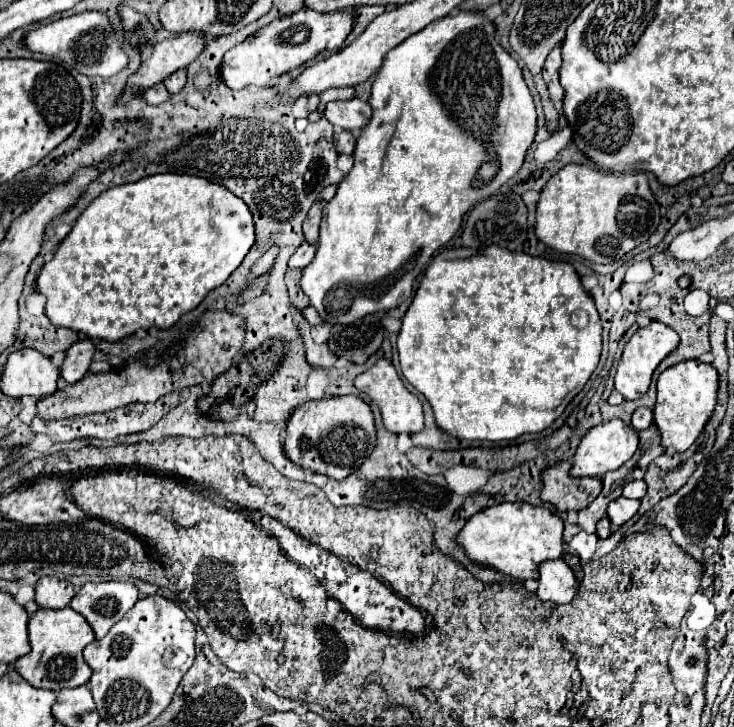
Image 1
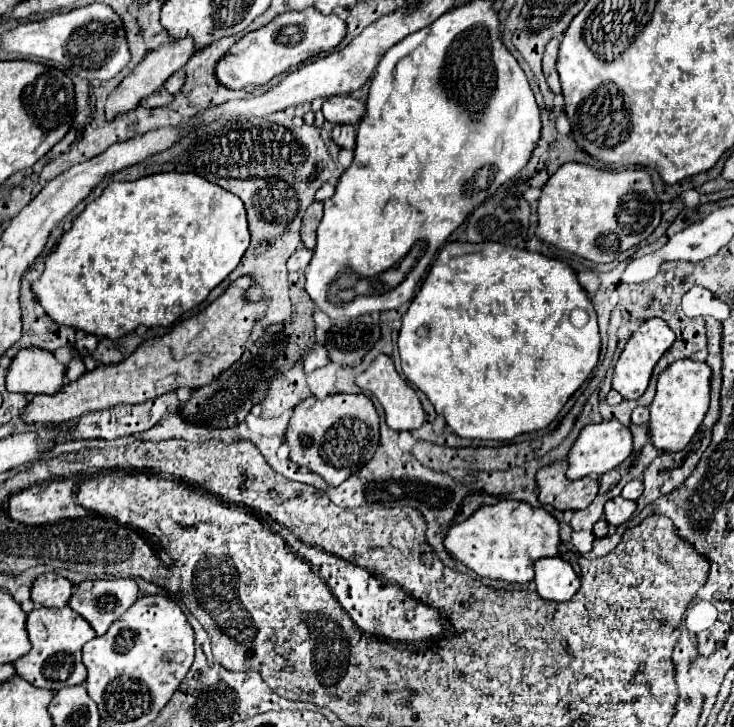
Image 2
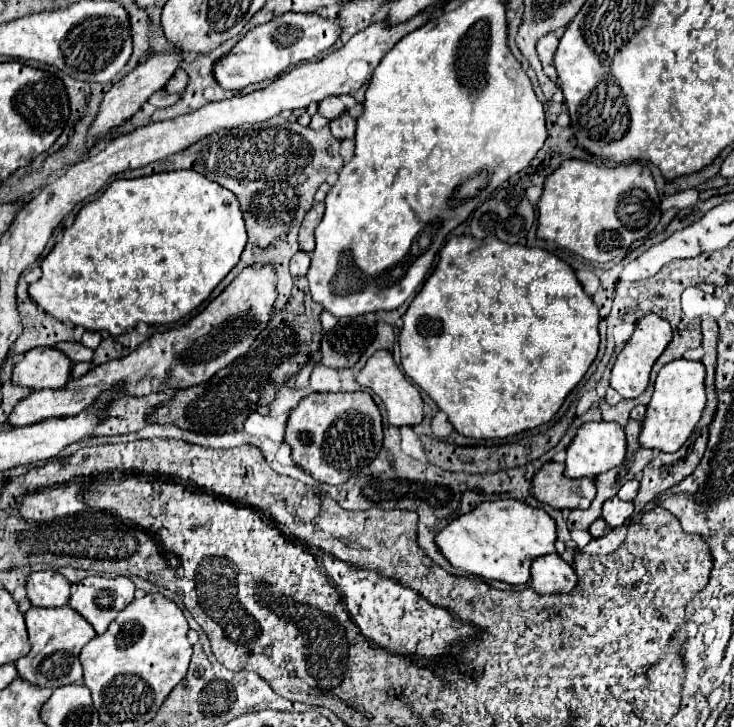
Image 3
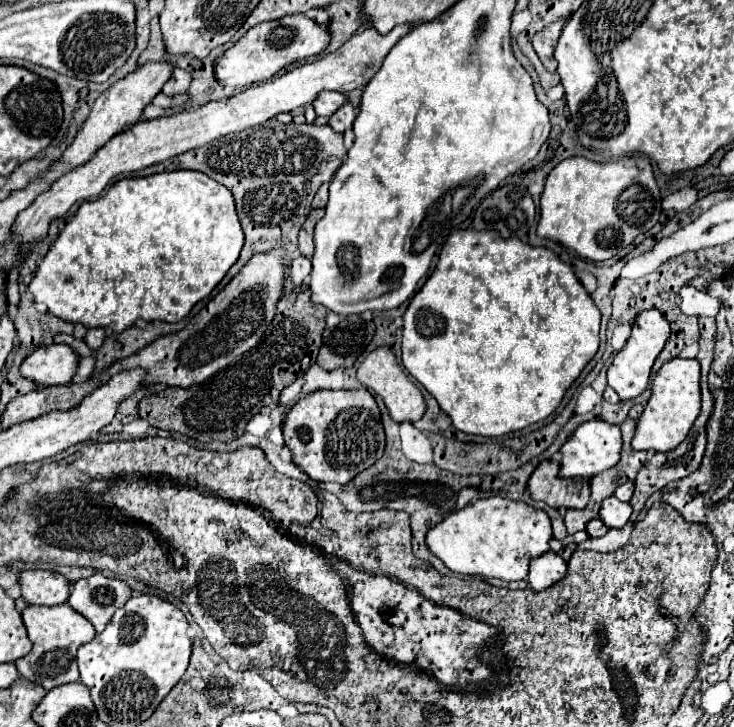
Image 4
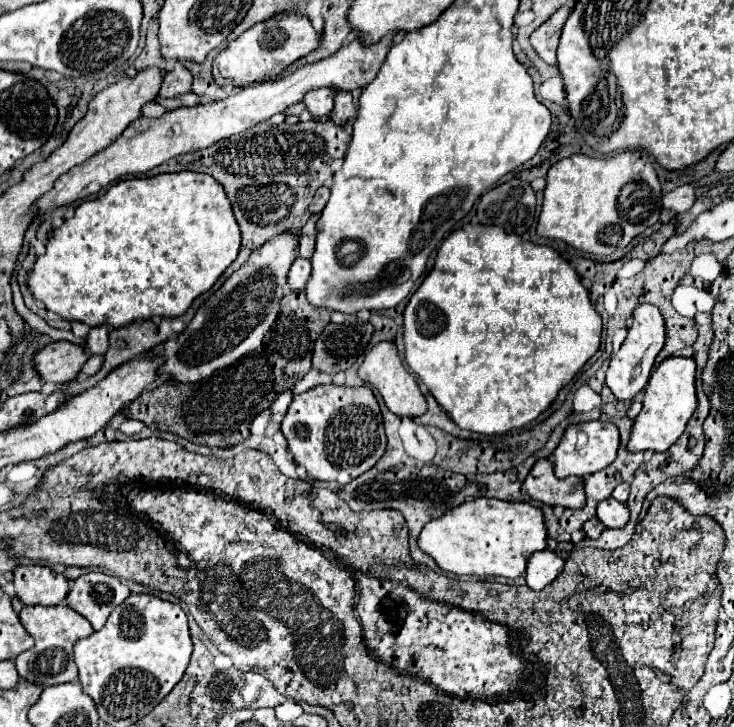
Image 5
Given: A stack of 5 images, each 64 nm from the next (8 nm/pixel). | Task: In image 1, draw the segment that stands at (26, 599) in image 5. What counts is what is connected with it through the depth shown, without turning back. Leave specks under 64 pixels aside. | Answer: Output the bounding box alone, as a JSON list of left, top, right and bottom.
[36,576,74,608]

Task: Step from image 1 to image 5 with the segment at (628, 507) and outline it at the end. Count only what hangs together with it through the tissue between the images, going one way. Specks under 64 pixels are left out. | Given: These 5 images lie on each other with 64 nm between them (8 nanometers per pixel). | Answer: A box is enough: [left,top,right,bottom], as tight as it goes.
[596,498,628,528]

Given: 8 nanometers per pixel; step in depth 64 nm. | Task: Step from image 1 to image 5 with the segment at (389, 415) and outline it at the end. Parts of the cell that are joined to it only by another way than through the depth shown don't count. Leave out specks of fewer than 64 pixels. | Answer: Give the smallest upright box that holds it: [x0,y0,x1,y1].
[358,342,426,418]

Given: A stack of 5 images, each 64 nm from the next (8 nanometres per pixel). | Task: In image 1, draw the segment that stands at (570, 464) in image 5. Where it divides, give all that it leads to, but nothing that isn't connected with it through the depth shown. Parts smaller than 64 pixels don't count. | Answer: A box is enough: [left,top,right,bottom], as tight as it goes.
[570,418,638,478]

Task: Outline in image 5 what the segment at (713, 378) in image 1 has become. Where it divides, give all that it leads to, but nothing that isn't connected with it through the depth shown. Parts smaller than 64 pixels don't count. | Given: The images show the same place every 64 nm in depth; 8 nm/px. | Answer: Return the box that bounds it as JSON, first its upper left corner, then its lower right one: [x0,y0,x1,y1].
[628,356,696,452]

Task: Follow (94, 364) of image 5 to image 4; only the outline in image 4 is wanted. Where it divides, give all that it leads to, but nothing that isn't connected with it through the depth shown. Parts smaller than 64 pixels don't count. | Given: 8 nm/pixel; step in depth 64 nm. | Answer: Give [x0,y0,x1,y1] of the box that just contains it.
[74,328,104,382]

